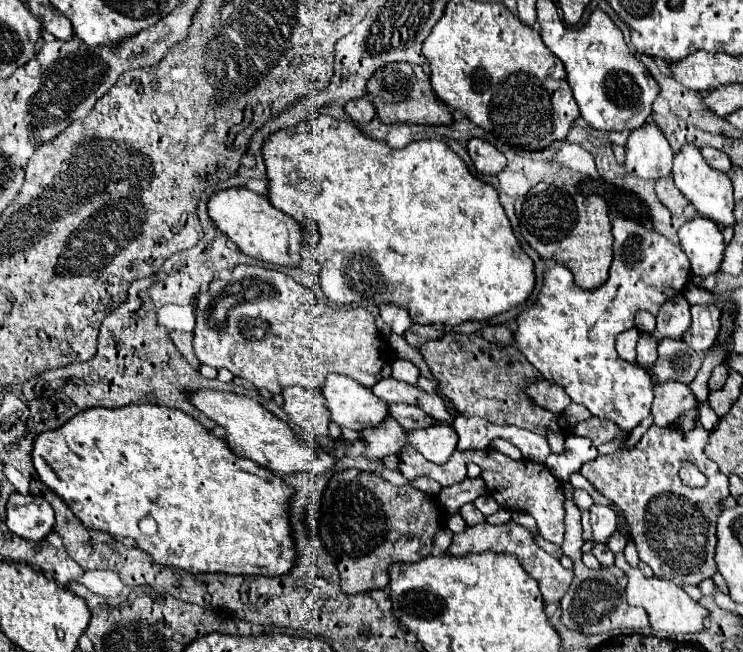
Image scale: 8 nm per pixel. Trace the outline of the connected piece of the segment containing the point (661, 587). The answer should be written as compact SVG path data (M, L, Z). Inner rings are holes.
M631 566L625 568L625 574L629 578L629 584L625 588L627 602L631 606L641 606L647 616L649 624L655 632L667 632L667 634L681 634L681 632L701 632L703 630L703 618L707 616L707 610L699 606L699 602L691 600L677 584L661 580L661 578L643 578L643 574Z

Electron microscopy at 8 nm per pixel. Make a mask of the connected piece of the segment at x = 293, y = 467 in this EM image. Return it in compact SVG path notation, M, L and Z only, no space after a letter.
M197 390L197 392L189 392L187 400L197 406L199 412L203 412L209 420L213 420L215 424L225 428L225 442L229 446L231 452L235 452L235 456L239 458L249 458L253 462L257 462L259 466L273 470L275 474L283 476L283 474L295 474L295 472L309 472L309 474L323 474L325 470L329 470L335 460L321 450L315 452L315 446L301 446L297 436L289 430L289 426L285 422L281 422L279 418L275 418L269 410L265 410L259 402L247 398L247 396L237 396L237 394L229 394L229 392L213 392L213 390Z

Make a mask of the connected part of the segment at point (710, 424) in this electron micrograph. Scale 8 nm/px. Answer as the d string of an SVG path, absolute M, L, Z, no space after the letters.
M703 404L701 406L701 416L699 416L699 422L703 424L703 428L705 430L713 430L715 428L715 424L717 424L717 414L707 406L707 404Z

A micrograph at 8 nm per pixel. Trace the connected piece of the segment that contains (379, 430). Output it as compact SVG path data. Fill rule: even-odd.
M385 418L379 426L359 430L365 444L365 458L373 462L383 462L385 456L397 454L405 446L405 430L393 420Z

